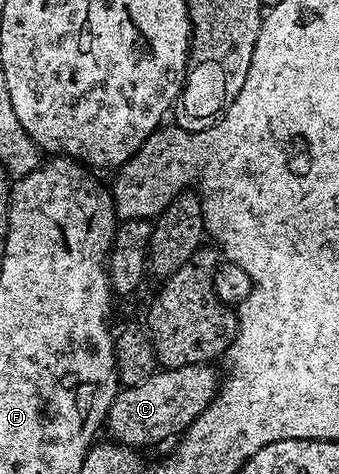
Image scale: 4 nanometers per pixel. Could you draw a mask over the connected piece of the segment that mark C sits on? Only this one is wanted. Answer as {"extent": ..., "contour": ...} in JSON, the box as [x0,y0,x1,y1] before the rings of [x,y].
{"extent":[106,364,218,450],"contour":[[[211,364],[191,365],[190,367],[174,367],[173,369],[161,368],[159,371],[152,373],[150,379],[146,379],[137,385],[129,385],[121,388],[112,401],[112,406],[108,409],[106,418],[106,429],[109,429],[111,440],[122,444],[130,445],[133,449],[143,450],[143,445],[156,445],[159,441],[164,441],[167,437],[175,438],[183,434],[184,430],[189,429],[206,411],[206,407],[216,396],[218,388],[218,376],[212,370]]]}

